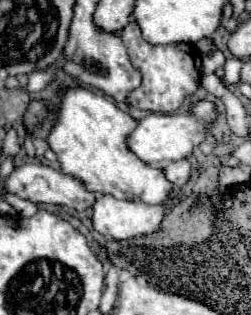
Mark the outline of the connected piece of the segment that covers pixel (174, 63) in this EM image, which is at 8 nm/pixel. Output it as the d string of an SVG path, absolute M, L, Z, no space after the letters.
M129 22L123 28L121 40L127 46L127 52L129 52L133 66L143 76L141 86L127 96L129 106L149 110L149 112L175 112L187 96L197 92L199 80L201 80L201 54L197 48L193 54L191 50L187 50L181 44L167 44L167 46L147 44L141 36L141 28L137 22Z

